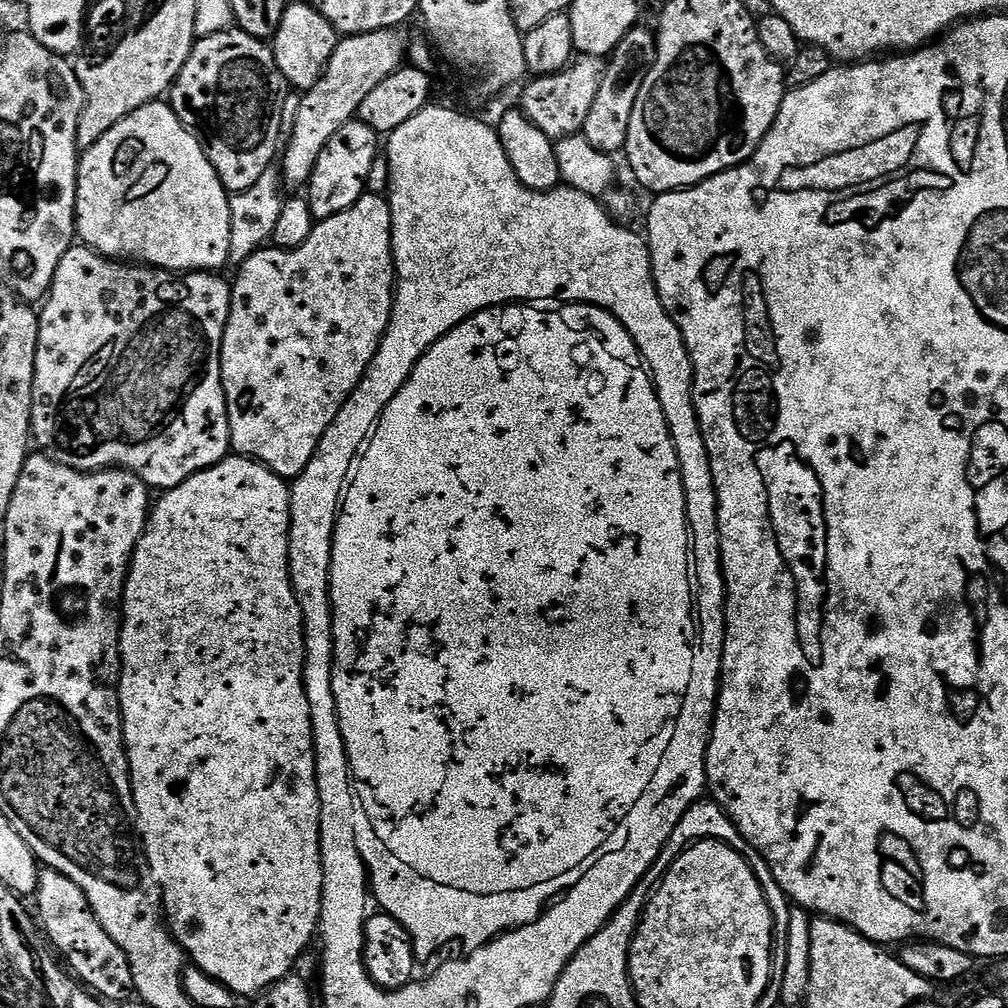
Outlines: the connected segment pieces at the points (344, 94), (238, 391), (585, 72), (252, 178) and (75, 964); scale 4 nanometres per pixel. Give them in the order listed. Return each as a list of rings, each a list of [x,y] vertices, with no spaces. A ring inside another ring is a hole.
[[[383,28],[377,32],[344,36],[337,43],[324,77],[301,95],[293,132],[286,136],[282,148],[282,184],[285,189],[300,190],[307,185],[314,174],[318,154],[326,150],[326,142],[330,142],[330,138],[334,138],[334,134],[338,134],[338,130],[342,130],[342,126],[349,124],[359,113],[370,90],[386,82],[386,78],[405,63],[406,48],[403,43],[400,45],[400,34],[399,31]]]
[[[380,194],[360,196],[358,202],[354,202],[354,206],[319,221],[310,238],[306,238],[306,242],[294,251],[287,252],[275,246],[264,246],[253,253],[244,264],[239,265],[237,272],[240,273],[237,274],[236,280],[231,281],[232,305],[220,351],[222,386],[226,394],[228,425],[232,435],[230,448],[237,457],[265,464],[275,476],[291,482],[302,474],[302,470],[306,470],[310,458],[314,458],[318,442],[322,442],[322,434],[326,434],[330,422],[334,422],[338,410],[342,410],[346,398],[350,398],[350,394],[366,374],[388,329],[392,317],[392,297],[396,287],[396,259],[392,257],[392,211],[387,199]]]
[[[577,55],[561,72],[529,79],[523,85],[524,97],[519,107],[526,118],[530,118],[530,122],[534,122],[534,126],[538,126],[538,130],[553,142],[563,136],[575,136],[583,129],[586,114],[590,114],[590,106],[594,106],[594,98],[598,98],[598,86],[602,86],[605,69],[601,57]]]
[[[233,26],[227,32],[197,39],[186,58],[175,84],[170,89],[170,103],[178,118],[196,135],[210,166],[230,194],[250,190],[278,156],[282,144],[282,104],[290,93],[288,79],[278,70],[271,47]]]
[[[44,868],[34,893],[35,900],[36,908],[40,911],[39,927],[47,943],[59,953],[63,963],[70,969],[71,975],[77,981],[80,979],[84,983],[81,985],[87,986],[105,1001],[133,999],[136,987],[128,956],[122,946],[118,946],[118,942],[114,942],[114,938],[110,938],[110,934],[102,930],[102,922],[98,922],[84,891],[74,882],[70,882],[66,874]]]

